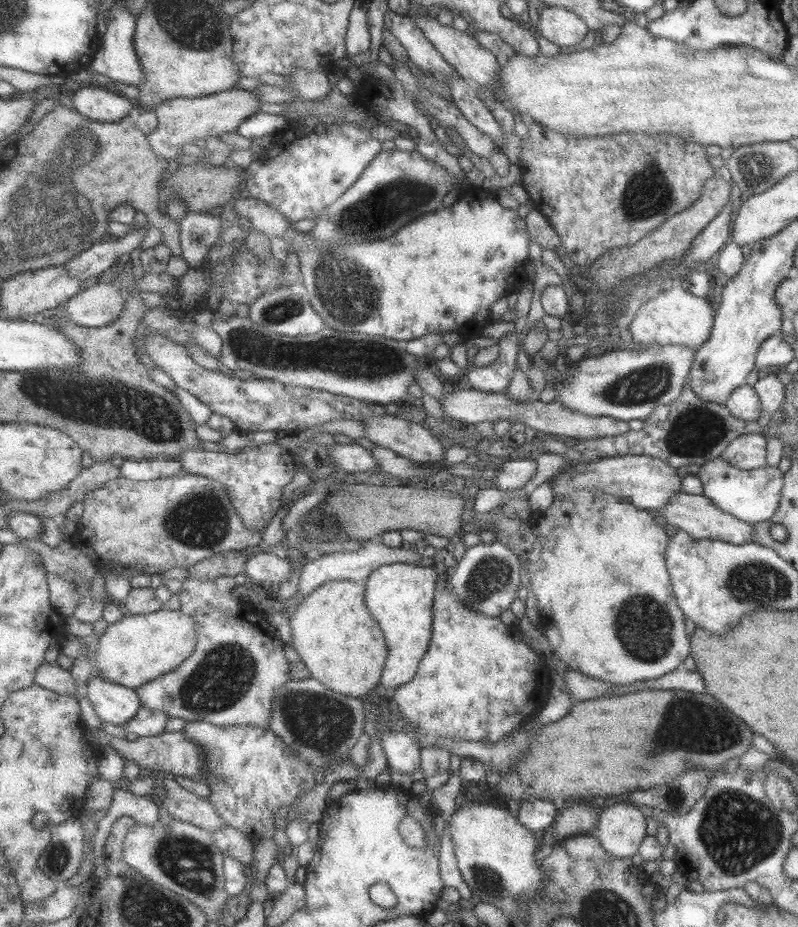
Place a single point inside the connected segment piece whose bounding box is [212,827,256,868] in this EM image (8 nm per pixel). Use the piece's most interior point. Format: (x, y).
(232, 842)

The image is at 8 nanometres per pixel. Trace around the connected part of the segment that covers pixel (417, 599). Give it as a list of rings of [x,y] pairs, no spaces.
[[[411,563],[384,564],[374,570],[366,582],[367,608],[382,628],[389,649],[381,686],[388,694],[415,679],[427,656],[433,636],[434,598],[439,568]]]

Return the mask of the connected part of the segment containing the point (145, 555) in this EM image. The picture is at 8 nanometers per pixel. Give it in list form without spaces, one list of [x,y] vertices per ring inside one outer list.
[[[181,472],[169,478],[136,481],[125,477],[108,482],[91,491],[83,501],[81,530],[75,532],[81,538],[73,538],[73,544],[81,548],[97,570],[118,572],[131,579],[137,574],[167,572],[176,566],[188,569],[199,561],[219,554],[259,545],[261,532],[249,530],[238,514],[226,484],[209,477]]]

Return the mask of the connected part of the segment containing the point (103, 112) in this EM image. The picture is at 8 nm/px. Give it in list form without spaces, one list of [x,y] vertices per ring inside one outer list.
[[[76,86],[73,107],[93,122],[115,122],[131,114],[135,100],[99,87]]]

